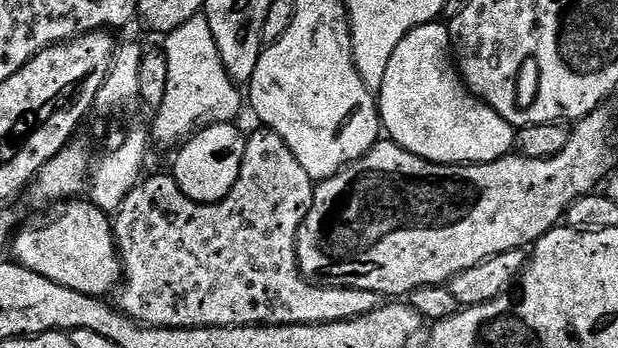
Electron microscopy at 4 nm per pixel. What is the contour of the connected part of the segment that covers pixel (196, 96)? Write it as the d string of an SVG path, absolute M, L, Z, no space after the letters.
M206 17L185 20L181 28L166 35L162 42L161 49L169 60L169 88L161 108L152 117L155 119L149 125L150 137L154 141L156 138L159 142L179 144L200 124L234 123L243 106L245 110L245 98L235 91L236 83L225 72L225 64L221 64L221 52L217 52L217 40L213 40Z

